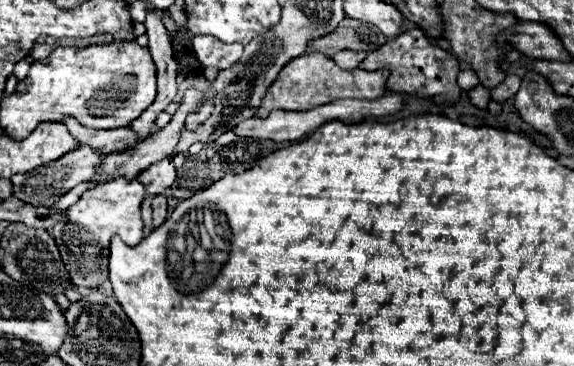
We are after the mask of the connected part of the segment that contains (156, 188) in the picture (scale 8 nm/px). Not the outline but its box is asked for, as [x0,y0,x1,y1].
[137,157,177,195]

